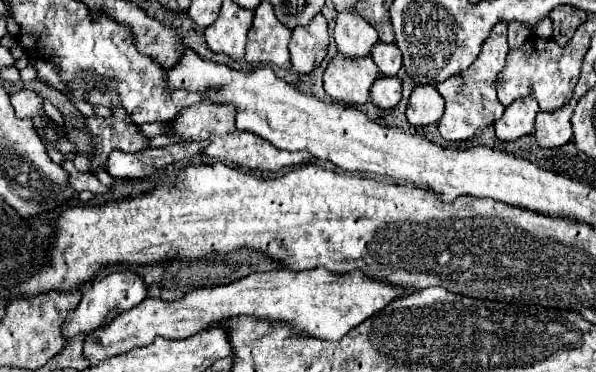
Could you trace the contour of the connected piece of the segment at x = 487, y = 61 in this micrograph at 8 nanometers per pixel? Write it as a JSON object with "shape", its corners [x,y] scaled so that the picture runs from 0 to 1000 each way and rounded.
{"shape":[[[836,59],[826,75],[819,108],[809,118],[809,140],[799,156],[799,167],[785,188],[779,188],[779,199],[765,199],[738,220],[738,231],[732,231],[742,263],[748,269],[748,301],[735,328],[735,349],[745,376],[755,376],[755,382],[785,376],[802,349],[829,333],[846,306],[846,285],[832,263],[832,220],[836,220],[836,199],[846,188],[849,151],[852,151],[849,65]]]}

